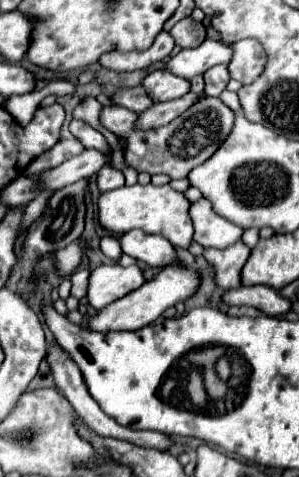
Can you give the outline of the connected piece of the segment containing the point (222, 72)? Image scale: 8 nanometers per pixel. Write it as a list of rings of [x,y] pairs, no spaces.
[[[225,64],[209,68],[203,76],[205,76],[205,94],[207,96],[219,96],[227,88],[227,82],[231,80]]]

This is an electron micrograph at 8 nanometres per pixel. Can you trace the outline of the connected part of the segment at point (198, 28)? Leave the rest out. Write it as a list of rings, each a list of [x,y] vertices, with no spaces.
[[[183,18],[171,28],[171,36],[175,38],[177,46],[193,48],[193,46],[199,46],[205,40],[207,30],[201,22],[195,22],[193,18]]]

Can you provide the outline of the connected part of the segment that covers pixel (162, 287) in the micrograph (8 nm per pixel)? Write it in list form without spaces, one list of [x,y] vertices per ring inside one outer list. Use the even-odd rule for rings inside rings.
[[[165,266],[153,280],[145,282],[137,290],[125,294],[123,298],[107,304],[95,316],[89,318],[89,330],[93,332],[109,332],[109,330],[137,330],[153,320],[157,320],[167,308],[175,306],[177,302],[185,302],[199,286],[199,276],[195,270],[187,270],[183,266]]]

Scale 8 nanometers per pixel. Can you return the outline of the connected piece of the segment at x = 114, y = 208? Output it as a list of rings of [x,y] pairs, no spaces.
[[[151,183],[133,186],[123,186],[113,192],[103,192],[99,196],[99,222],[111,234],[121,236],[133,228],[139,228],[147,234],[159,234],[167,238],[175,248],[189,248],[193,242],[193,220],[189,216],[191,202],[185,198],[183,192],[173,190],[171,186],[155,186]]]

